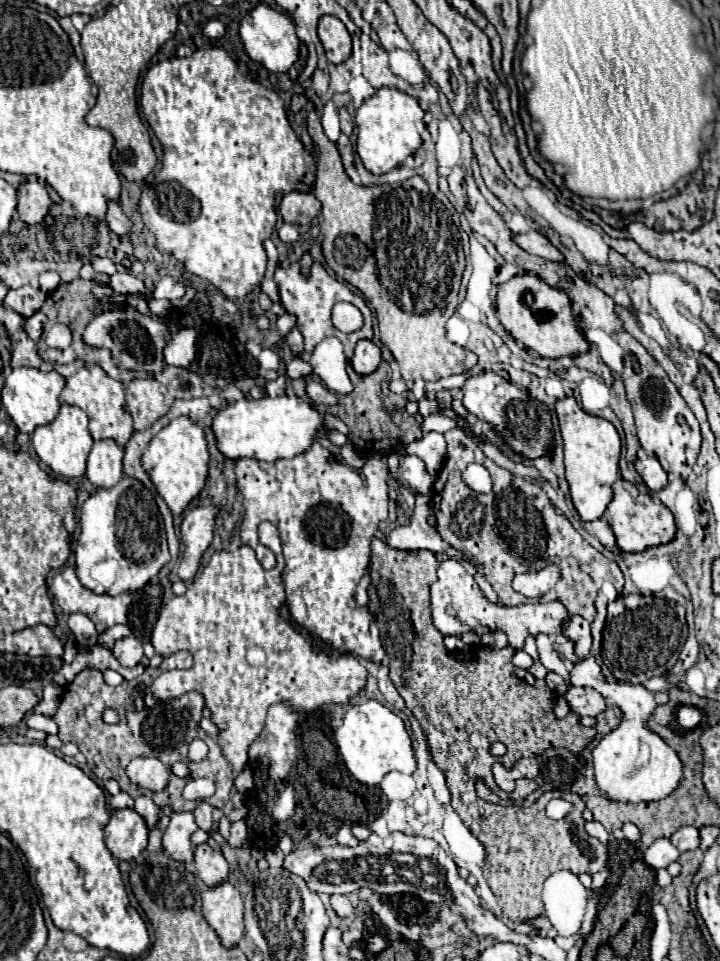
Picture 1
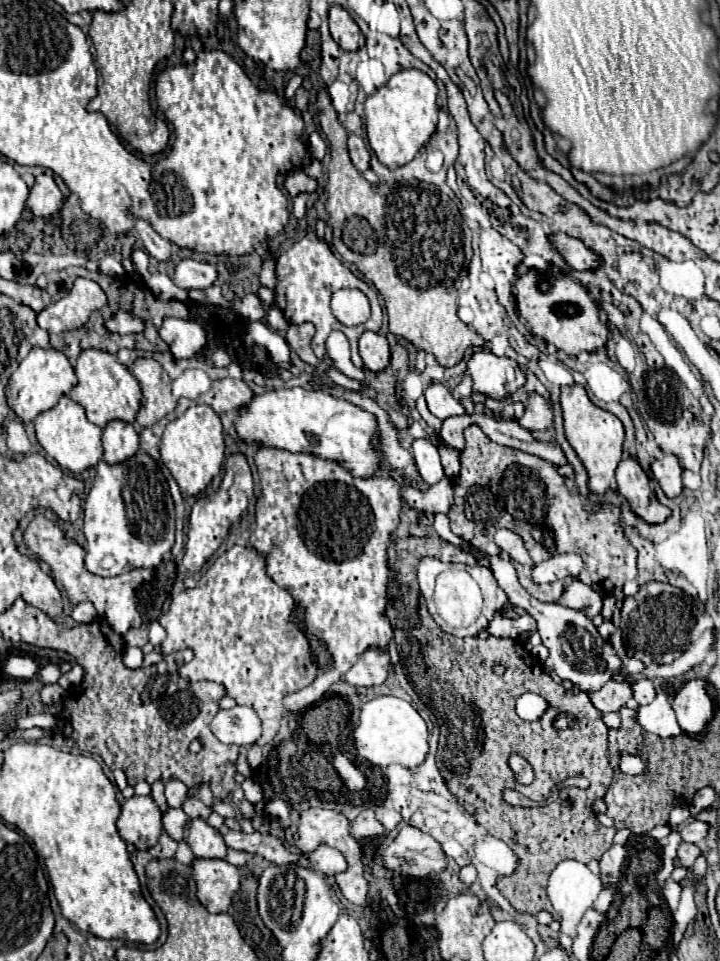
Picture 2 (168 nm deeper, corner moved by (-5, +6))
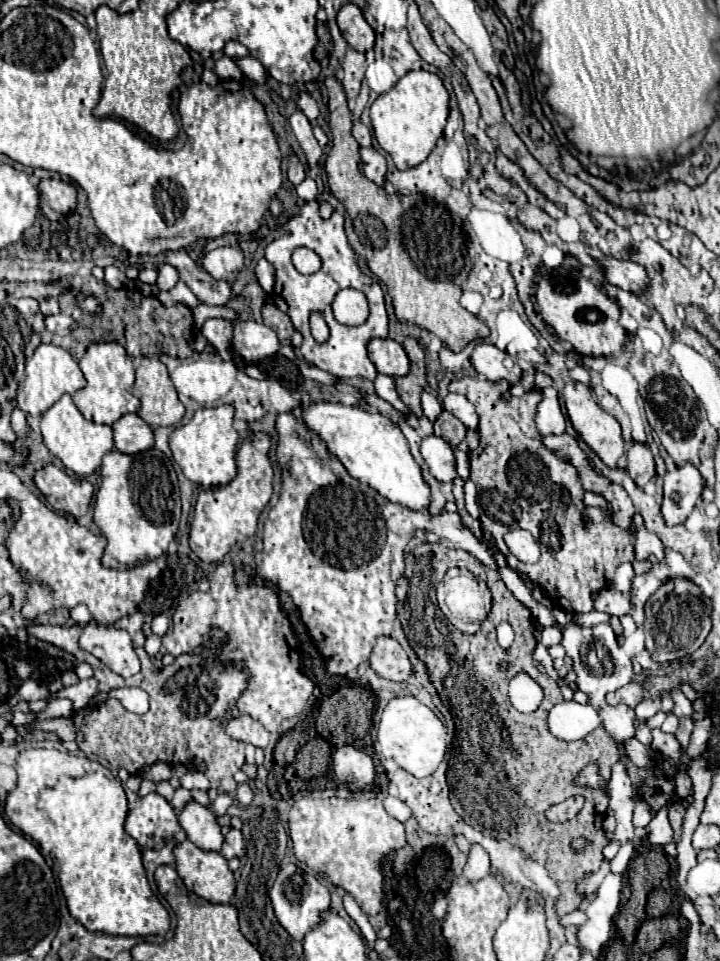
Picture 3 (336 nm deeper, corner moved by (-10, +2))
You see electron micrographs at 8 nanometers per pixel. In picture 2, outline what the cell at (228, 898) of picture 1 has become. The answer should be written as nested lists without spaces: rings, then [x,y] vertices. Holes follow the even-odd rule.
[[[195,858],[191,862],[191,872],[193,872],[193,880],[197,884],[197,898],[199,902],[213,914],[217,912],[227,912],[231,906],[231,898],[233,892],[239,888],[239,870],[229,864],[227,860],[221,858]]]

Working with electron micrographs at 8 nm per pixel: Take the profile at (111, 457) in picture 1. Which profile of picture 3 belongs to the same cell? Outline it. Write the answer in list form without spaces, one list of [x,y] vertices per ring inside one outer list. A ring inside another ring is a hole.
[[[126,414],[112,424],[114,446],[122,454],[138,454],[154,446],[150,426],[138,414]]]

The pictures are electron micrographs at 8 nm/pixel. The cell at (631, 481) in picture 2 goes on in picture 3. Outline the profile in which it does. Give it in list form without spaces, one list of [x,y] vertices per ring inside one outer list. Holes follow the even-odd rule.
[[[636,444],[628,450],[628,474],[630,478],[638,484],[638,488],[644,488],[646,482],[652,480],[652,476],[656,474],[654,472],[654,458],[652,458],[652,452],[648,450],[646,444]]]

